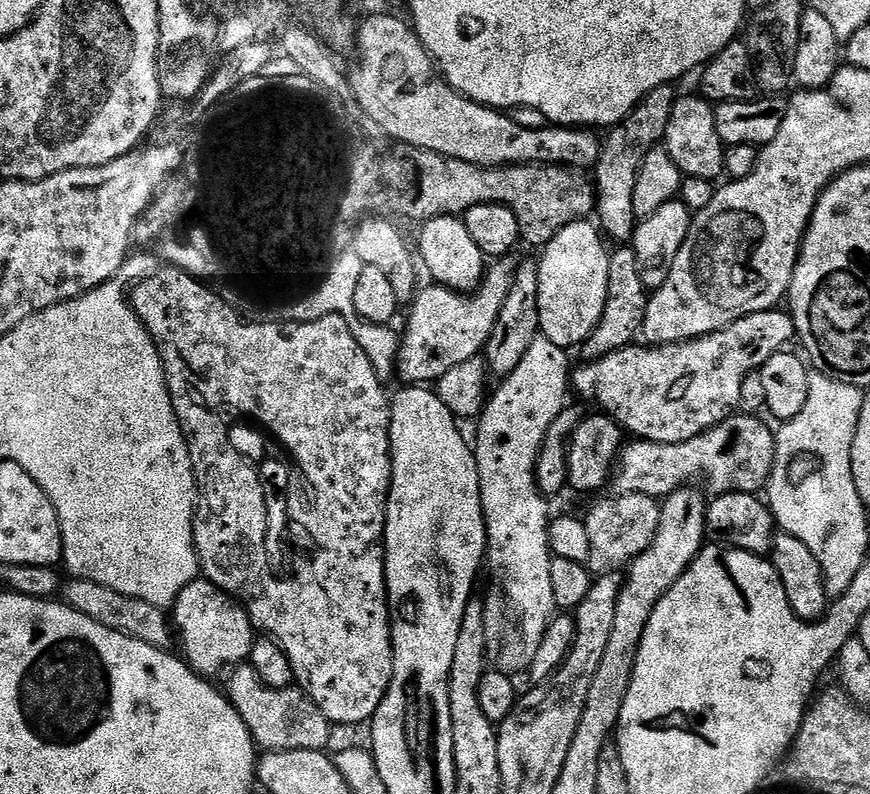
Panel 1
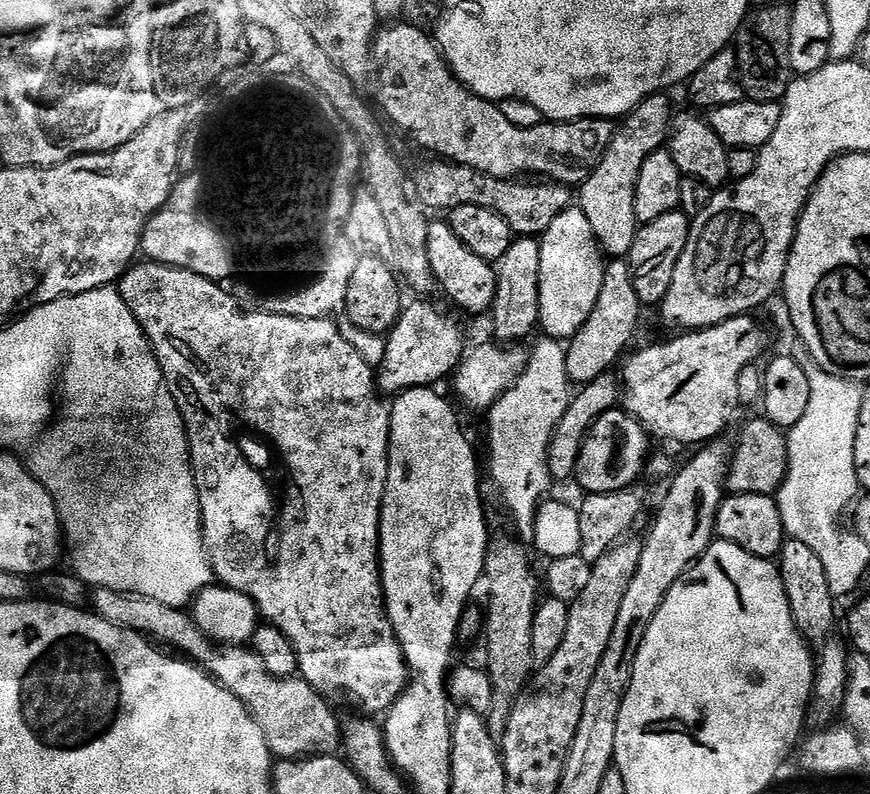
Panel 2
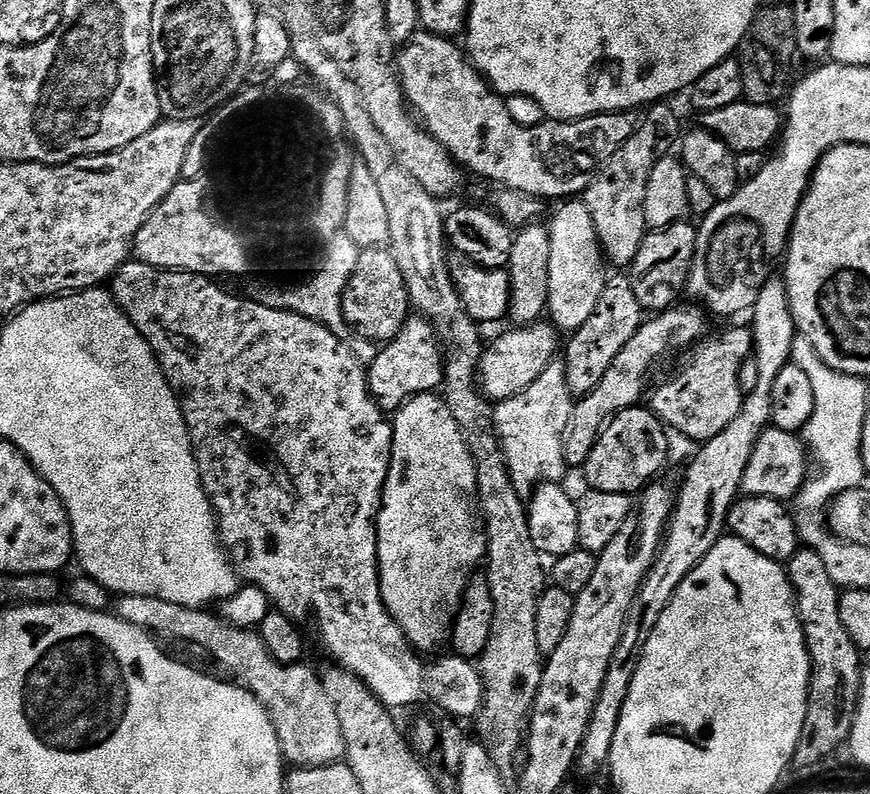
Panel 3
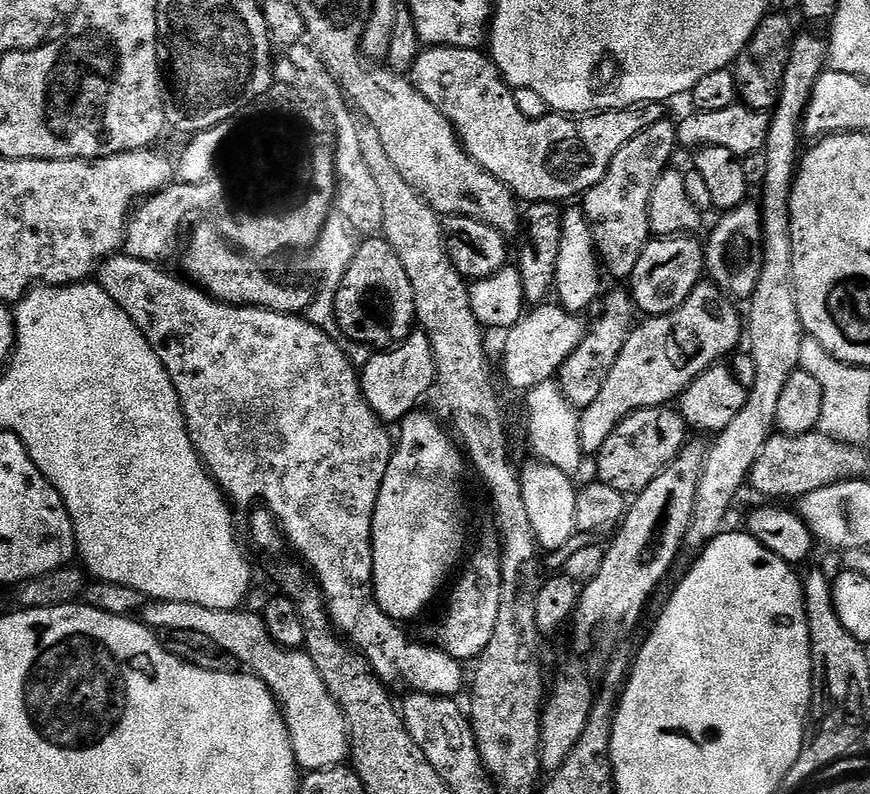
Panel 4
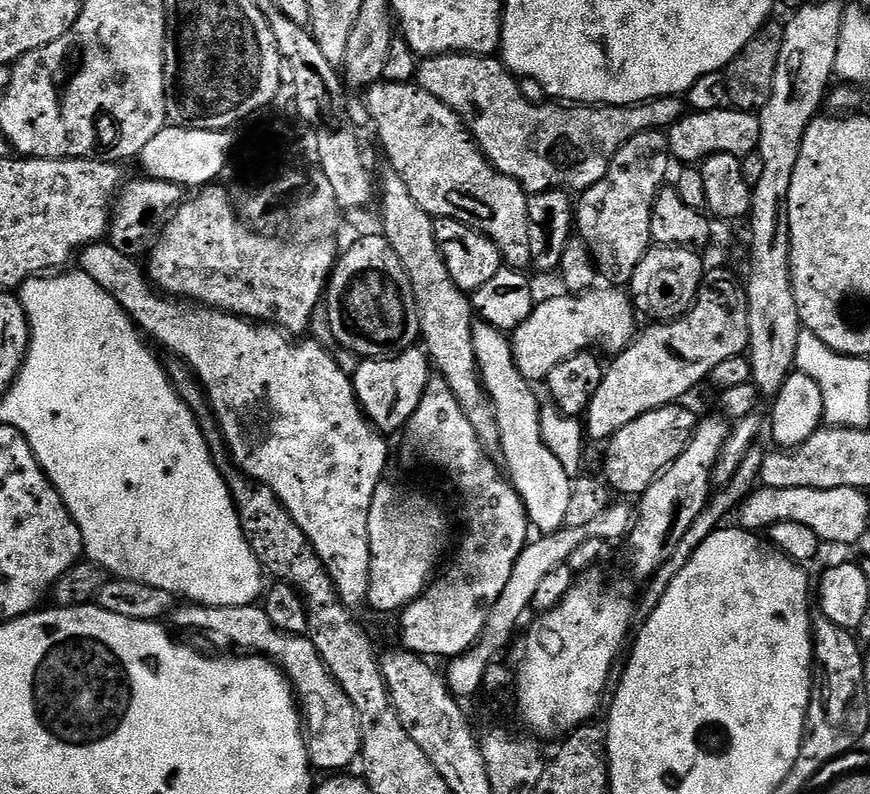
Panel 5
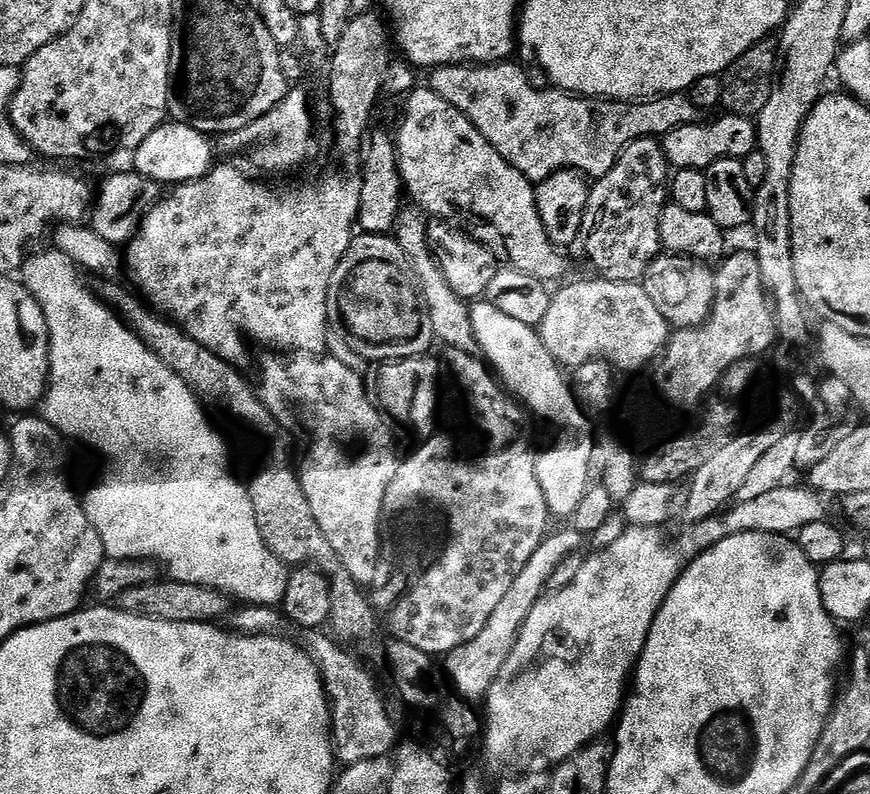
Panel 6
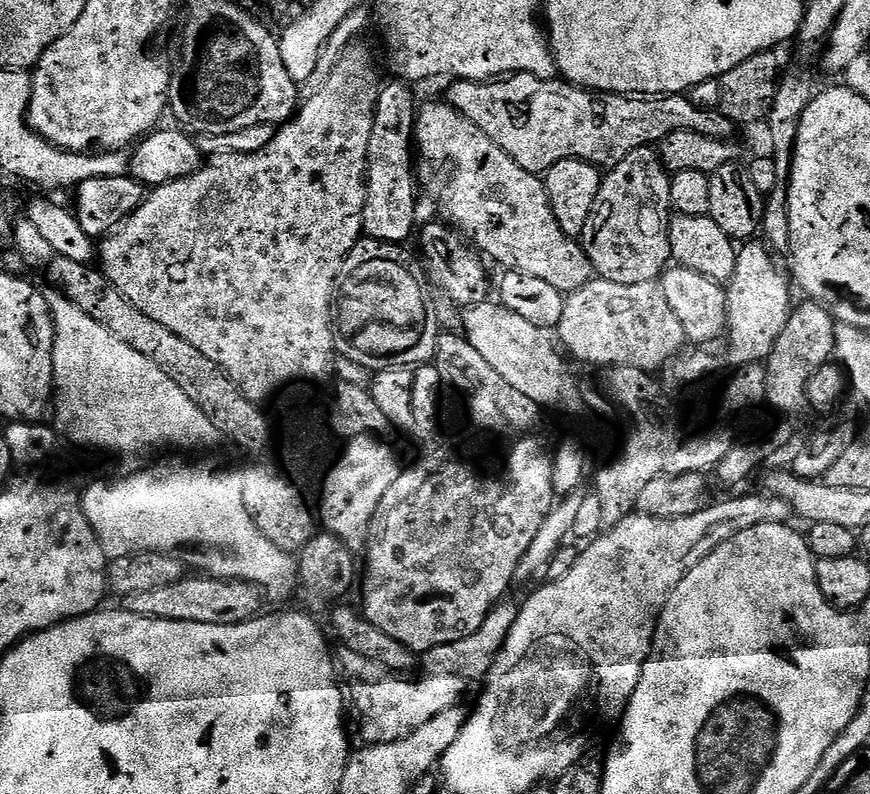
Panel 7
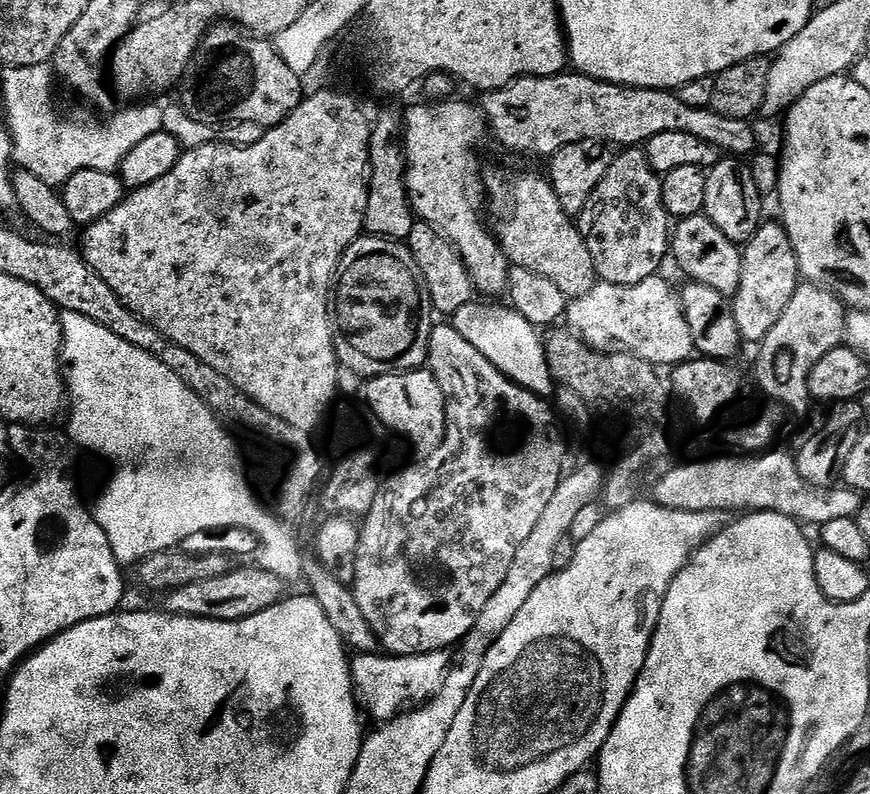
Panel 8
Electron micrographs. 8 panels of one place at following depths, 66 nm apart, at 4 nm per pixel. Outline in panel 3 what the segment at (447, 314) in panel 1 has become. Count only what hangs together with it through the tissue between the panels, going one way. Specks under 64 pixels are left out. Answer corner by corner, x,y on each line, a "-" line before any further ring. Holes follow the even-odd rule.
419,314
409,315
399,334
387,341
367,365
368,389
376,405
392,414
423,392
435,393
444,382
444,353
432,321

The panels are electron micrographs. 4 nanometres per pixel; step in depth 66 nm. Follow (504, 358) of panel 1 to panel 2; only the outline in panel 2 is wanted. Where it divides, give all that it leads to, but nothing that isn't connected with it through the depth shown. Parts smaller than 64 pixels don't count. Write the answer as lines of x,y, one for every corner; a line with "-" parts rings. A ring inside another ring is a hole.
522,236
513,239
510,250
495,265
496,302
490,313
496,327
495,339
500,342
524,342
540,324
540,271
542,270
542,250
539,239

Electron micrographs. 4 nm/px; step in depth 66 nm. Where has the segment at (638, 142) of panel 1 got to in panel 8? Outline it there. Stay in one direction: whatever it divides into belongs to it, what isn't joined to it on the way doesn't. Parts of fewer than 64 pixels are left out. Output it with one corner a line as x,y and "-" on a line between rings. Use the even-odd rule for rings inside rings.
628,146
621,156
612,156
612,165
606,170
602,182
593,190
586,209
588,225
583,225
584,241
594,258
594,270
603,283
618,286
634,286
657,275
670,256
670,217
662,202
662,176
653,170
648,153
643,147

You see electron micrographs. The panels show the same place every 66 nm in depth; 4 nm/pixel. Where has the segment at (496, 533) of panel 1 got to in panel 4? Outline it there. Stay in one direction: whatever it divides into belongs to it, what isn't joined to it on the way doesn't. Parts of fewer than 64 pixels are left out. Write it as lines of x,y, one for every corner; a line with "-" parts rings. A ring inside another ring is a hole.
555,379
534,386
523,397
524,428
528,431
528,444
537,461
553,464
558,470
576,474
586,454
580,445
578,426
580,417
577,409
567,400

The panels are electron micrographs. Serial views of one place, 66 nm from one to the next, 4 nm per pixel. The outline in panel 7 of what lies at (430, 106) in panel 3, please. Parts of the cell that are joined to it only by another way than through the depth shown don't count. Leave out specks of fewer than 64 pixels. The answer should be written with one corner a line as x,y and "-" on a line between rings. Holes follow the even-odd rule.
513,72
511,76
490,81
453,79
448,88
446,103
458,110
490,142
502,146
522,170
530,170
543,174
554,166
554,162
562,160
585,160
595,164
601,170
607,170
612,165
626,158
630,150
659,145
666,134
674,134
678,130
690,130
694,134
706,134
719,140
729,139
733,134
734,125
719,108
699,108
688,100
684,94
669,94
667,96
638,96
621,94
619,92
594,92
569,84
563,78
552,81
542,81
534,78
531,72

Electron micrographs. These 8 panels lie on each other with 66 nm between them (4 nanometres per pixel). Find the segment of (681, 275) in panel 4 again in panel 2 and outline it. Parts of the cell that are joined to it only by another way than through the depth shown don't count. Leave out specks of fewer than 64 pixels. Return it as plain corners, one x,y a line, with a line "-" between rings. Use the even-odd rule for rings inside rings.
679,210
664,214
662,218
643,225
637,231
636,245
630,253
630,265
634,290
644,306
664,303
671,290
671,283
675,280
675,270
689,251
691,234
692,220

